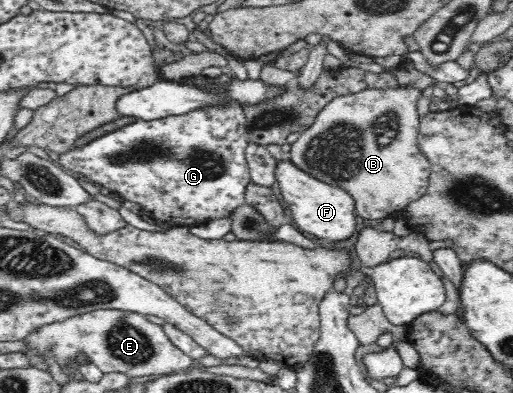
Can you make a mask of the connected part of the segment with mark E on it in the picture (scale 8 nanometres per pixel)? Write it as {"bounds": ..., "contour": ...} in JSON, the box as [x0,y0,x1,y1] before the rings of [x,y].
{"bounds":[21,309,193,377],"contour":[[[102,309],[63,320],[61,323],[47,324],[37,328],[29,336],[21,338],[30,351],[43,356],[47,351],[55,357],[59,365],[74,364],[79,352],[101,369],[102,373],[122,372],[129,377],[171,375],[193,366],[193,359],[175,347],[167,338],[161,325],[149,322],[145,315],[135,312]]]}

